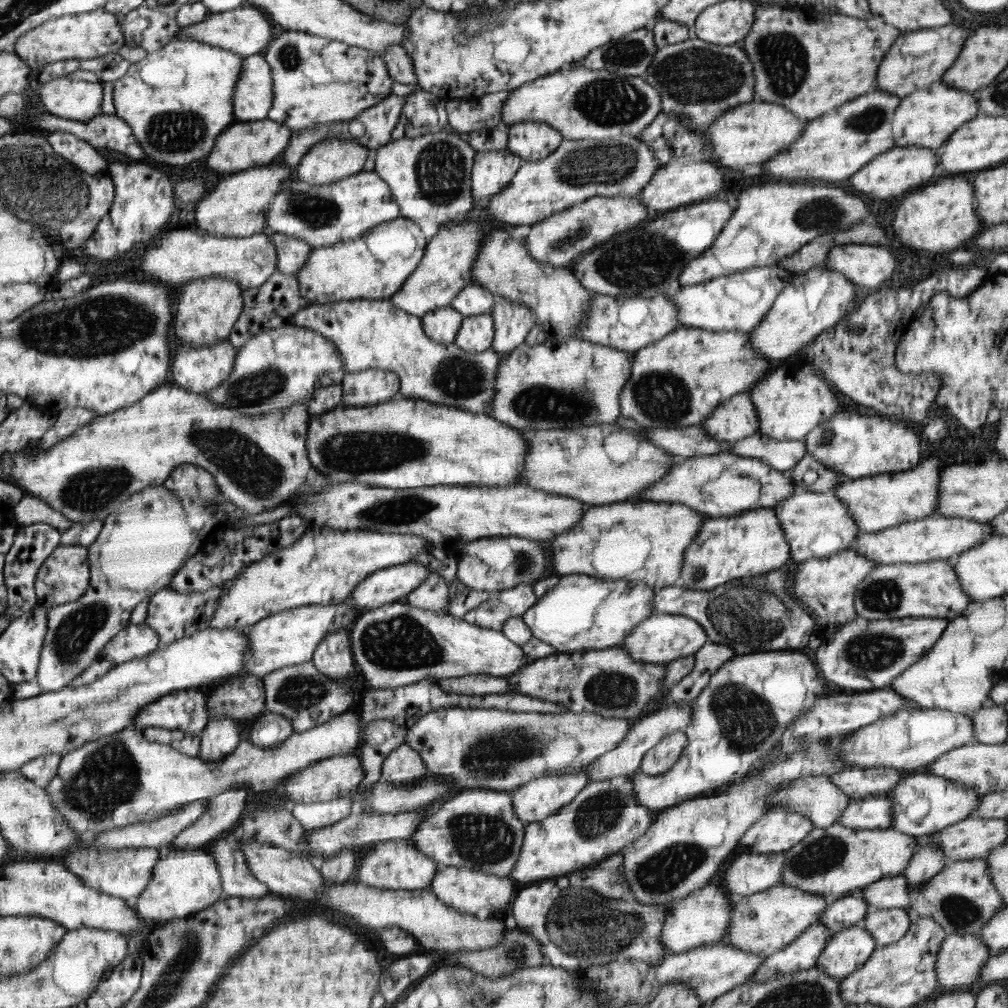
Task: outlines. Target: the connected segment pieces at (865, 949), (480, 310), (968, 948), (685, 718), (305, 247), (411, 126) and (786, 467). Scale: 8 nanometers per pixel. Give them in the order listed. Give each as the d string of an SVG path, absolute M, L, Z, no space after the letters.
M862 925L833 933L818 957L816 966L829 977L844 979L856 972L878 946Z
M468 284L456 295L451 307L468 317L491 314L495 307L496 298L487 287Z
M979 933L948 934L935 962L939 986L958 991L978 982L990 954Z
M672 703L666 708L662 707L656 712L645 713L638 718L632 726L632 730L623 738L623 742L617 745L608 753L604 753L602 757L598 757L596 762L586 768L586 774L590 782L602 782L612 778L631 778L632 774L636 774L642 769L644 755L648 750L654 748L668 734L682 731L691 724L693 713L693 705L688 703Z
M273 233L271 237L278 251L278 270L287 275L299 274L307 264L313 246L287 234Z
M420 86L405 99L406 103L398 124L392 131L391 140L400 140L402 137L414 138L442 131L456 133L447 119L446 102Z
M757 433L733 444L732 452L746 458L760 459L776 470L789 473L803 459L807 447L804 441L778 441Z

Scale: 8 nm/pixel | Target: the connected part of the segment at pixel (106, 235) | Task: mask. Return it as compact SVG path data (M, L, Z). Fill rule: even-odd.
M112 163L110 174L116 181L115 200L110 212L99 222L98 228L82 249L85 255L96 256L100 260L116 260L129 250L134 250L136 244L146 247L146 242L152 243L152 236L160 234L174 212L172 190L175 188L172 188L168 176L164 176L155 167L134 164L130 168L128 164Z

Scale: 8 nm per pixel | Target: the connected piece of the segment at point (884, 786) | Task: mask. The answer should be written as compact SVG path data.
M890 767L845 768L829 778L848 798L864 799L891 794L904 779L904 772Z

